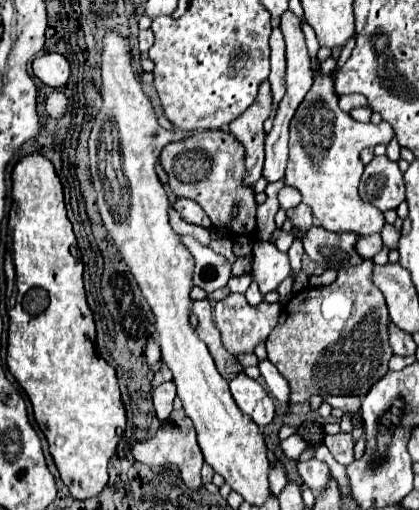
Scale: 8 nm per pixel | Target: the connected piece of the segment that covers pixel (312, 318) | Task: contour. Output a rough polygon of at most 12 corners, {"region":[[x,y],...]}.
{"region":[[373,261],[295,293],[265,343],[289,403],[389,371]]}

